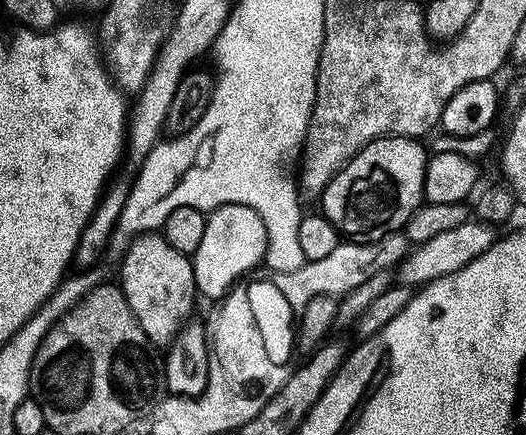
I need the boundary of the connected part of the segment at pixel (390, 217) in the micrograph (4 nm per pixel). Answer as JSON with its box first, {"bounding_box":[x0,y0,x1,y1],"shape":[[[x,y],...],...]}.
{"bounding_box":[319,135,425,241],"shape":[[[402,135],[372,139],[363,150],[329,182],[319,197],[320,210],[342,236],[368,241],[400,232],[425,198],[424,142]]]}

